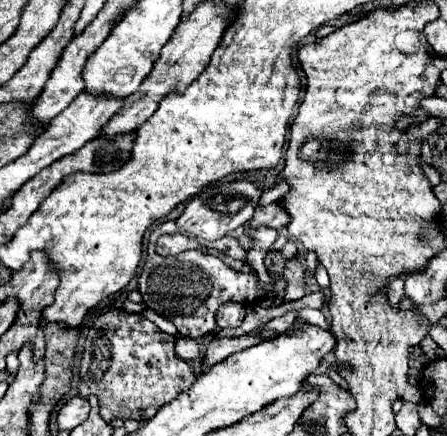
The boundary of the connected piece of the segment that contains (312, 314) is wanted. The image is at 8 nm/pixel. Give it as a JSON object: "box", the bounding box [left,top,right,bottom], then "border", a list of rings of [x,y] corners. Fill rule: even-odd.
{"box":[298,308,331,330],"border":[[[304,308],[298,311],[299,318],[305,318],[310,324],[314,324],[326,330],[331,329],[330,322],[326,319],[322,311],[310,308]]]}

